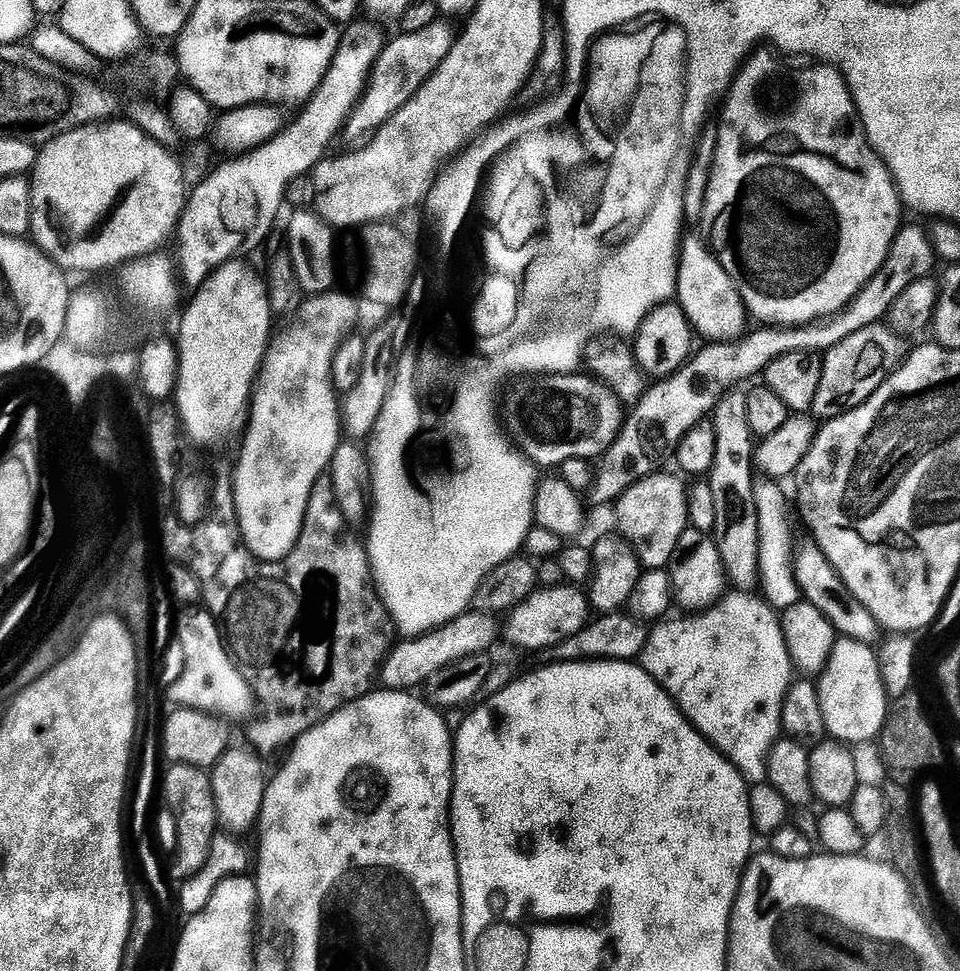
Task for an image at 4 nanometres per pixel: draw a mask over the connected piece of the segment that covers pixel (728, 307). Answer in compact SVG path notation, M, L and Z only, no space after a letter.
M696 236L680 240L678 263L676 266L676 295L682 311L687 314L688 322L697 333L700 332L712 342L736 342L745 335L750 313L744 307L744 300L736 283L726 274L716 253L707 243Z

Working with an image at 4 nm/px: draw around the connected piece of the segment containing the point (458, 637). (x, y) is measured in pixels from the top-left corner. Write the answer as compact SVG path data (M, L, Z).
M465 614L459 620L451 620L432 632L426 632L422 636L405 639L391 649L382 661L382 667L378 672L385 689L388 690L416 690L419 684L423 685L428 677L444 668L447 664L453 664L464 656L474 656L485 651L484 644L492 640L492 632L488 628L480 628L484 624L485 617L480 614Z

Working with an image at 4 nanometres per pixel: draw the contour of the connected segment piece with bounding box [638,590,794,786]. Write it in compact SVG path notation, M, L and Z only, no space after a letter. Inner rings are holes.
M732 590L721 596L711 608L684 618L688 620L657 623L649 631L644 651L638 657L646 674L668 691L680 713L740 771L750 786L765 783L768 779L768 752L781 739L780 715L784 695L794 679L794 665L787 652L781 617L767 600L752 595L756 594L748 590Z

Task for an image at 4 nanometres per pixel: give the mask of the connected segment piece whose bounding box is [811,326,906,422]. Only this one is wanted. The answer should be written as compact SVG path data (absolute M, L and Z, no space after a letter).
M873 326L850 334L842 342L825 351L822 356L818 394L814 394L811 415L823 422L840 416L852 408L858 407L905 359L906 344L889 327Z

